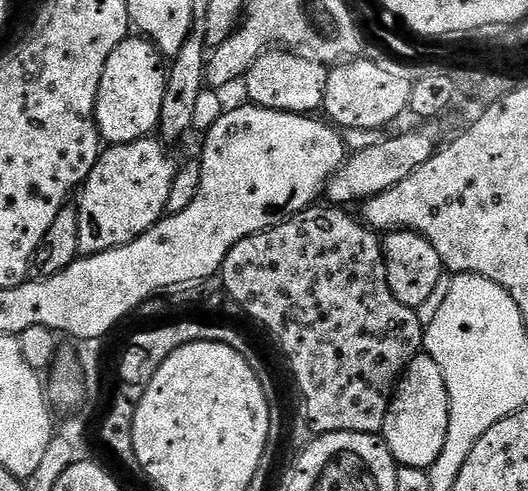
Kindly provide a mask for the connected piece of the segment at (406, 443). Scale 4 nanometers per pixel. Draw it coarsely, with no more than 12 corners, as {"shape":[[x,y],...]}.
{"shape":[[415,356],[382,439],[397,465],[428,470],[450,402],[434,358]]}

